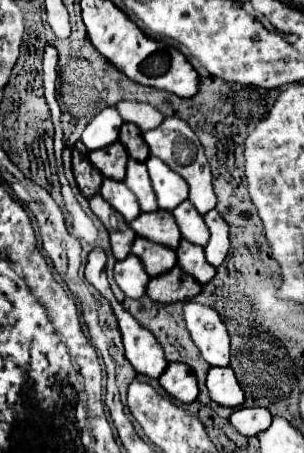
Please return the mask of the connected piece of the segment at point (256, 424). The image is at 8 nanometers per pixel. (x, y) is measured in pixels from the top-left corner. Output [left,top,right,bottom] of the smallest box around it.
[229,407,271,437]

